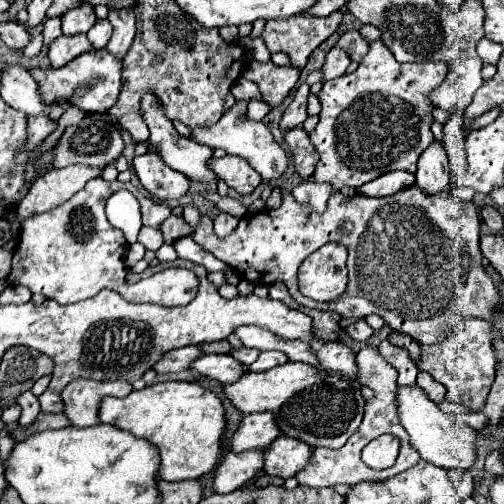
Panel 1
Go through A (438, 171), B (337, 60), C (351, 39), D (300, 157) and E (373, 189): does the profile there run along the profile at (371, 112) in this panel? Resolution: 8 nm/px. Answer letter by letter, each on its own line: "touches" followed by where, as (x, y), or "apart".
A: touches (421, 153)
B: touches (335, 77)
C: touches (366, 53)
D: touches (317, 154)
E: touches (385, 173)

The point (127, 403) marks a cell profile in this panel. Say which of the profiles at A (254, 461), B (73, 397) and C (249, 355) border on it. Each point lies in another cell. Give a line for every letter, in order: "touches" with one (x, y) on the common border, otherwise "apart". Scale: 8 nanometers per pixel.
A: touches (218, 462)
B: touches (109, 396)
C: apart

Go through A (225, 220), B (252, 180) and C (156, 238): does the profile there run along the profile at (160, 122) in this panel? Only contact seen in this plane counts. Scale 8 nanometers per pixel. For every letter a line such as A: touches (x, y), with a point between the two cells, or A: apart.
A: apart
B: touches (212, 168)
C: apart

